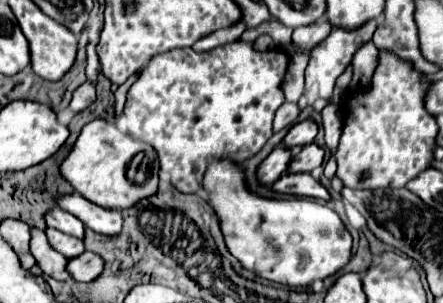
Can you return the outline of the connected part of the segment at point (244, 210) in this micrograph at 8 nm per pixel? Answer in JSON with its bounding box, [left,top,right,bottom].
[202,161,352,287]

